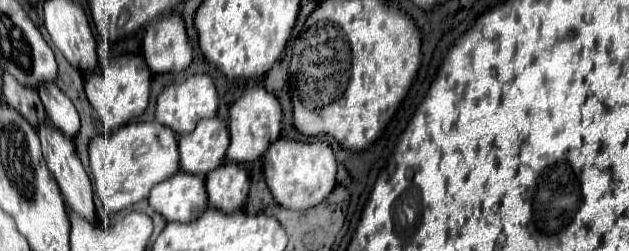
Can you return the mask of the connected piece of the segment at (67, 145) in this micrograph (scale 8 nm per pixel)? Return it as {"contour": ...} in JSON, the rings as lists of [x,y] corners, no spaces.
{"contour":[[[43,123],[39,127],[39,137],[41,137],[41,147],[43,147],[43,157],[47,161],[47,169],[53,175],[53,179],[57,181],[57,185],[63,193],[65,205],[71,211],[75,211],[77,215],[81,215],[83,219],[87,219],[89,223],[95,223],[97,215],[95,215],[95,203],[93,203],[93,187],[91,187],[91,181],[77,157],[73,141],[67,139],[61,131],[57,131],[57,127],[53,127],[51,123]]]}

